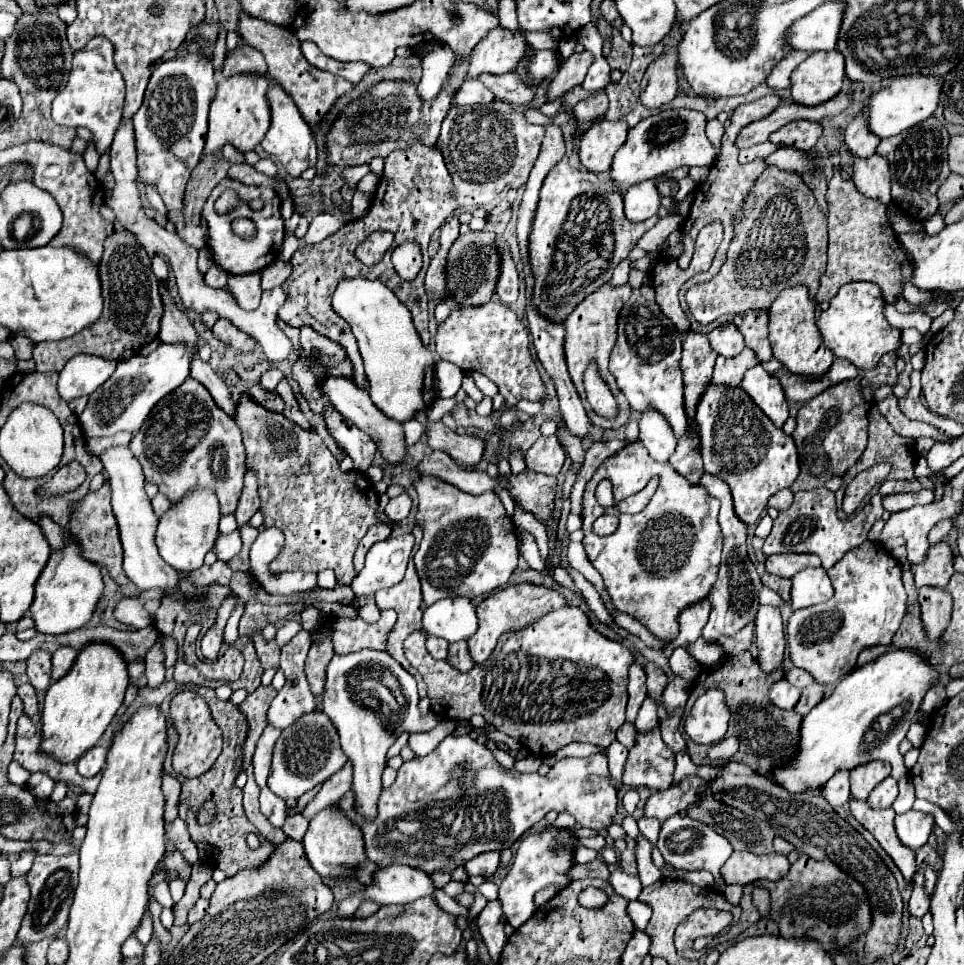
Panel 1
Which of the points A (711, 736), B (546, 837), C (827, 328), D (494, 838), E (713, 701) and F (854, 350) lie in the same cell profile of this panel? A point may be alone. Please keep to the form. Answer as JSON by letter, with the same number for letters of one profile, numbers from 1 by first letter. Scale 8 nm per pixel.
{"A":1,"B":2,"C":3,"D":4,"E":1,"F":3}

